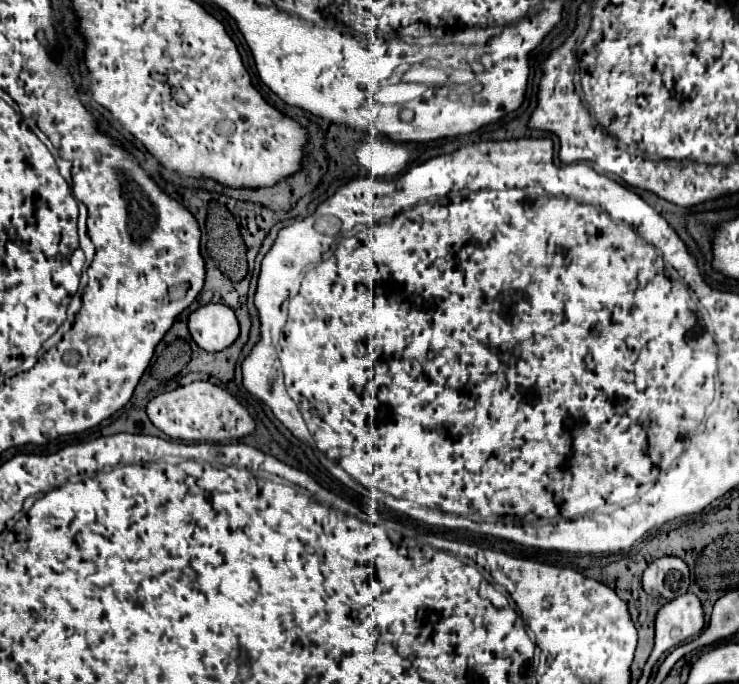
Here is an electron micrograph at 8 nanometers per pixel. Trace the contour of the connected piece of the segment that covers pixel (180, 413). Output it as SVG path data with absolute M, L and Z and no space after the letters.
M194 381L186 387L176 387L174 391L154 397L148 403L148 417L160 431L180 441L222 443L228 439L240 439L254 431L250 413L230 395L225 386L212 385L208 381Z

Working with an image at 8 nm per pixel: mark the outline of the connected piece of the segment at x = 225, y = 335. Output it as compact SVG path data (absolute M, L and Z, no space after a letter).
M208 303L192 311L188 315L188 331L194 343L208 353L230 347L240 333L234 311L218 303Z

